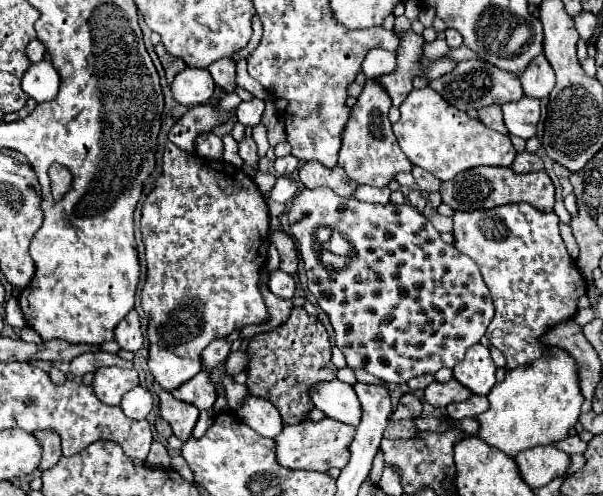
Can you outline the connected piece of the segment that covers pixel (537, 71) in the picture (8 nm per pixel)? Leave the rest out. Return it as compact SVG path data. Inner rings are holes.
M540 54L538 58L532 60L532 64L522 72L520 76L522 82L522 90L526 96L530 98L546 98L552 88L554 88L554 70L550 66L550 62L544 58L544 54Z

